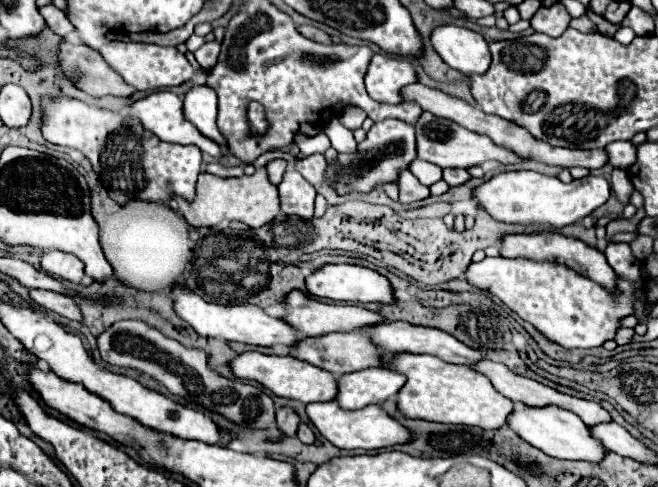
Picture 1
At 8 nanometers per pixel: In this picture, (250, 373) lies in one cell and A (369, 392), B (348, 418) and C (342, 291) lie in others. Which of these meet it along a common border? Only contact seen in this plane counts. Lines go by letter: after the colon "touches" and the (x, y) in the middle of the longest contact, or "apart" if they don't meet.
A: touches (336, 388)
B: touches (319, 401)
C: apart

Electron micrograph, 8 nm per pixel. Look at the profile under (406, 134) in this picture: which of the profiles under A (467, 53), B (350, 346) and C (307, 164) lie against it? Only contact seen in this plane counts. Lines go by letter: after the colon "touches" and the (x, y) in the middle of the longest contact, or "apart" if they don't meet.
A: apart
B: apart
C: touches (325, 174)

